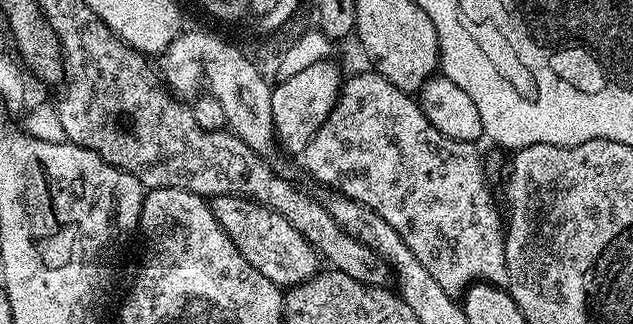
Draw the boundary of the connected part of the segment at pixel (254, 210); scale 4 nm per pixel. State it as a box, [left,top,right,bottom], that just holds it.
[211,196,316,286]

